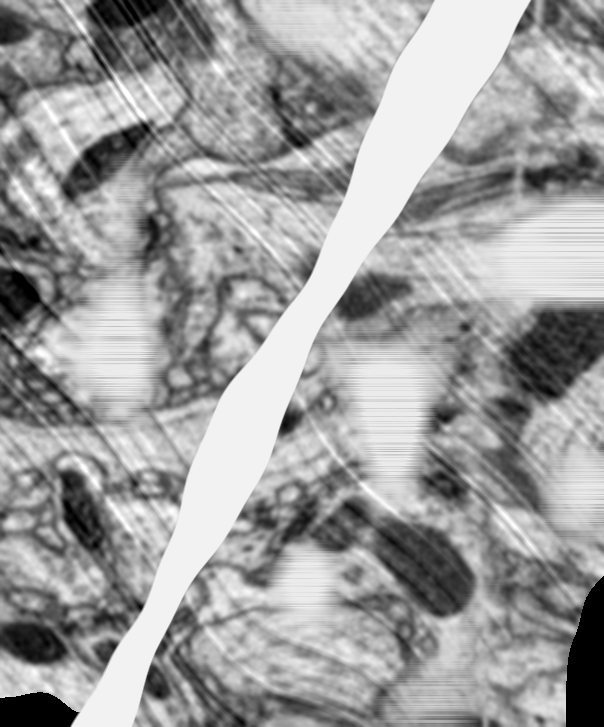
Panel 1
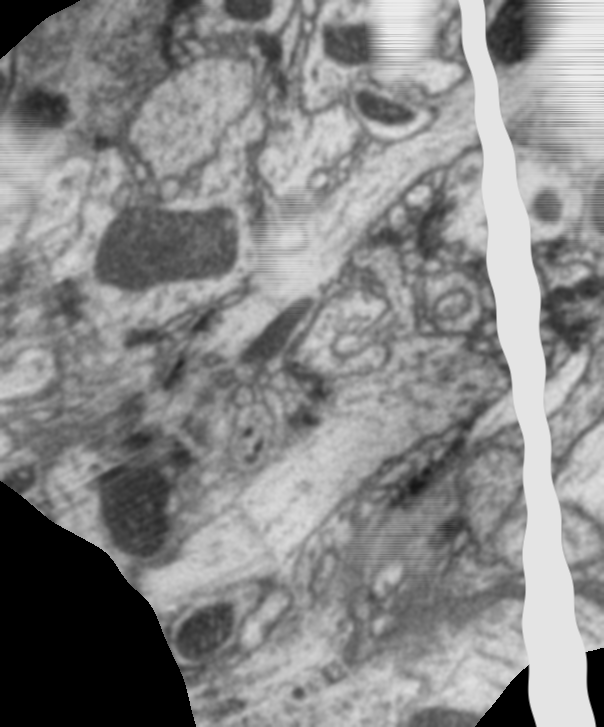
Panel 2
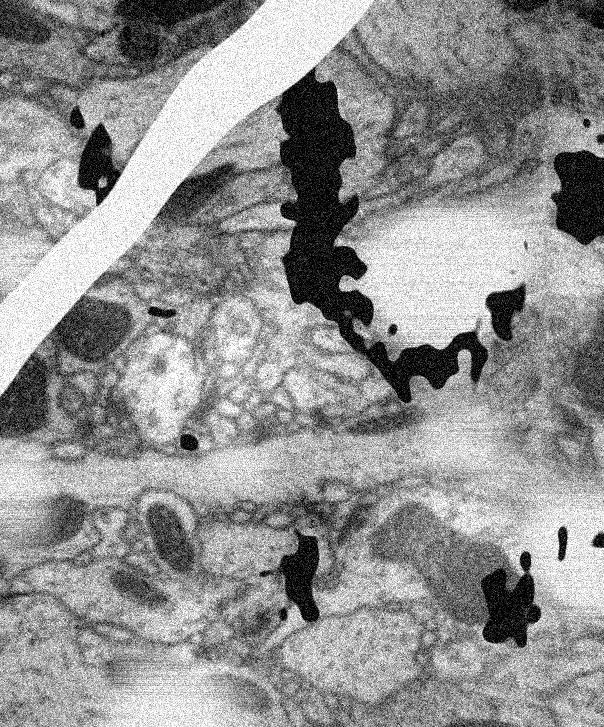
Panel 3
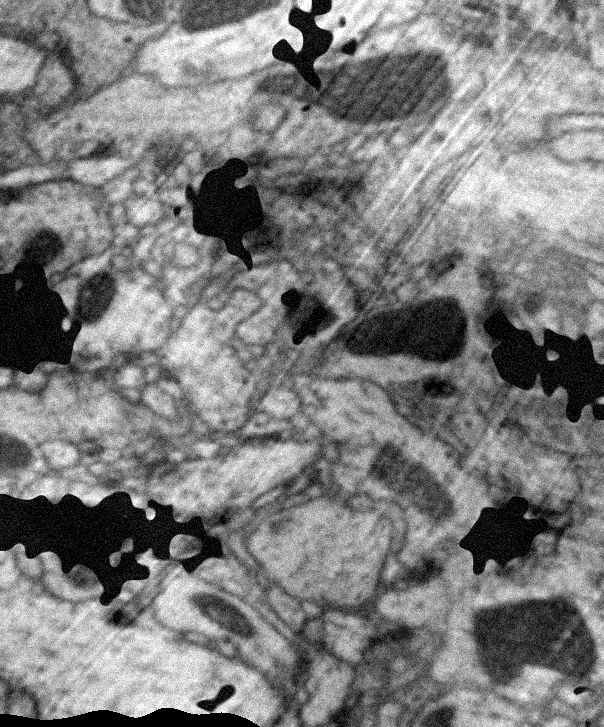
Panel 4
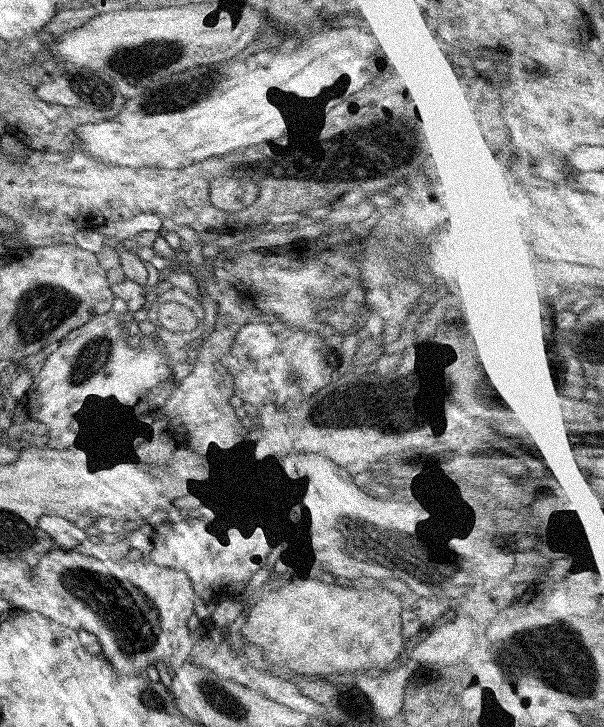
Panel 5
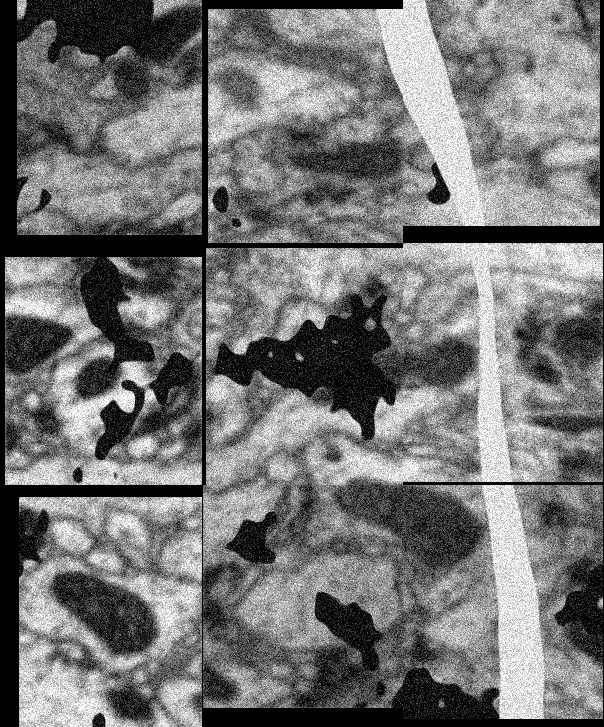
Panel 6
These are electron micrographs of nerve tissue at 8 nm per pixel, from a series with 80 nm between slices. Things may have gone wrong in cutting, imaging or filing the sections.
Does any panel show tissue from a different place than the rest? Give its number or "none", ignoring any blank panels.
none

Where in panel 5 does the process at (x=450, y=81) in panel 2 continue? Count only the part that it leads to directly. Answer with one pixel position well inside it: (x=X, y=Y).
(x=64, y=533)

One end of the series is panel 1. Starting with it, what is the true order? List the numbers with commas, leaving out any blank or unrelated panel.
1, 3, 2, 6, 5, 4

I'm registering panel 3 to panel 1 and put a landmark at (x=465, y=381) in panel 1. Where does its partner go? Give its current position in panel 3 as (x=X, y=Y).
(x=531, y=396)

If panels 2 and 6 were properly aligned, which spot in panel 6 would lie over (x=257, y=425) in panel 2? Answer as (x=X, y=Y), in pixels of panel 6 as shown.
(x=424, y=306)

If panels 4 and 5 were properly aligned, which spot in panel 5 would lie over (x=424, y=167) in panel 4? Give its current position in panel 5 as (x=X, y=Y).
(x=422, y=228)

